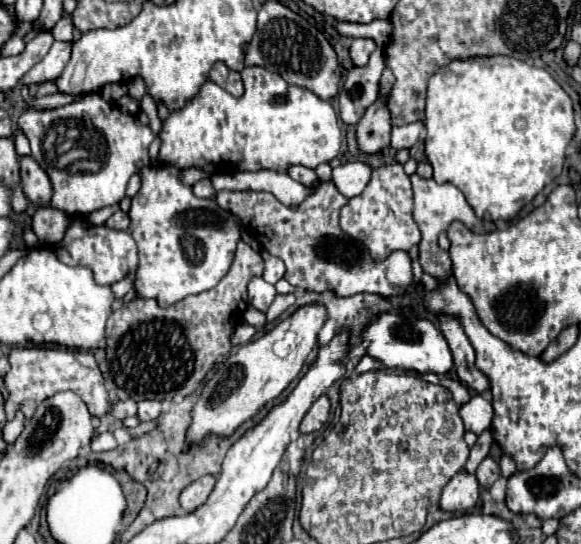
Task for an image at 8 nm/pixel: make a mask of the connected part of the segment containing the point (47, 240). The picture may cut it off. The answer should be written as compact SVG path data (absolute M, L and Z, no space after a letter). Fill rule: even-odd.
M51 206L37 208L33 214L33 232L39 236L39 242L43 246L53 246L63 238L63 232L67 230L69 216L65 212L59 212Z

